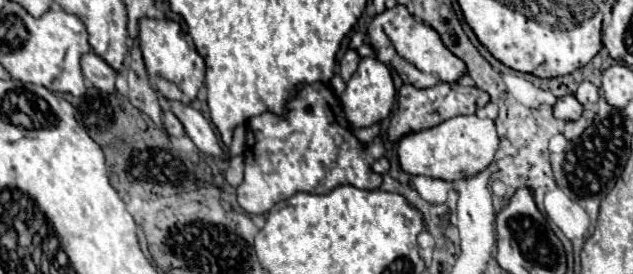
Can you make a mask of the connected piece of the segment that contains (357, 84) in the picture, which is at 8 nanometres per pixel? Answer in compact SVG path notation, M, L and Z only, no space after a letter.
M373 55L361 59L359 69L347 81L347 87L345 87L343 95L341 95L341 103L343 103L343 109L347 113L349 123L353 127L367 127L367 125L379 123L385 117L389 117L389 113L393 109L393 101L395 101L395 87L393 87L389 67L385 63L381 63Z

